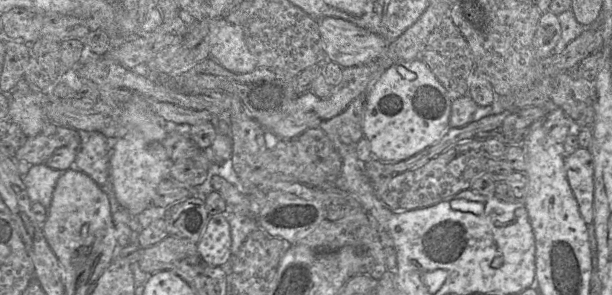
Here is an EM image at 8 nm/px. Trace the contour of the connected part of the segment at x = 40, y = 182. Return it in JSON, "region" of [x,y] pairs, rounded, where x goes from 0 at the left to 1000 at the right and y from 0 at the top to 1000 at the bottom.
{"region":[[[75,556],[51,559],[36,614],[51,685],[62,685],[80,708],[88,637],[100,580],[78,566]]]}

